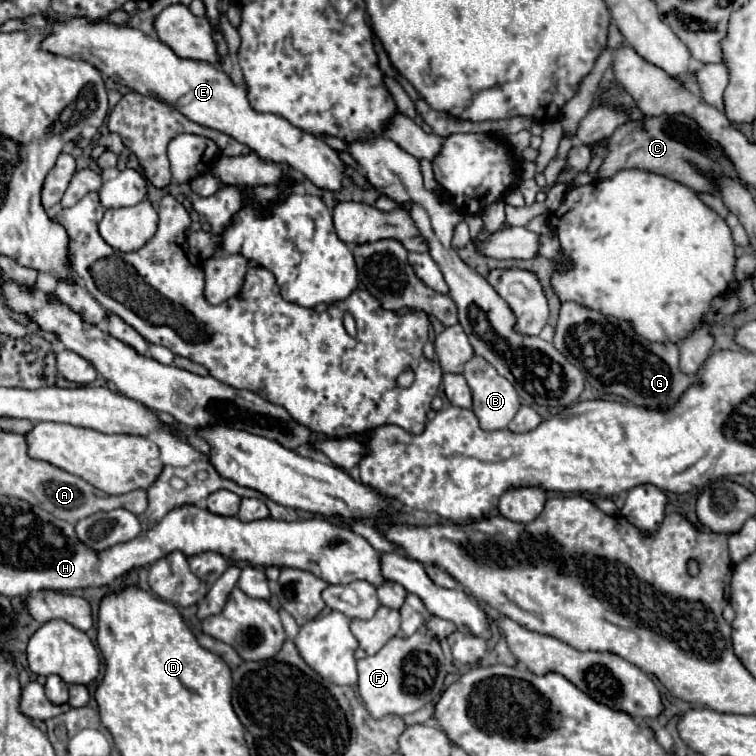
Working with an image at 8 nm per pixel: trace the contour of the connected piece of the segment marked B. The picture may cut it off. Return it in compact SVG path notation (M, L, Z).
M474 357L466 363L464 369L464 377L472 389L474 395L474 413L480 419L480 427L484 431L498 431L498 429L506 429L508 423L514 419L514 413L520 407L520 397L514 389L514 385L510 385L510 381L506 381L506 377L502 377L486 359L482 357Z

